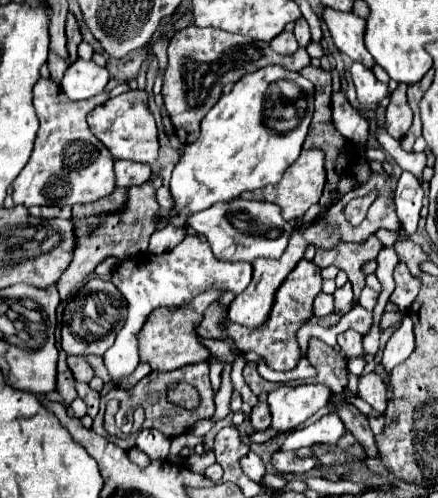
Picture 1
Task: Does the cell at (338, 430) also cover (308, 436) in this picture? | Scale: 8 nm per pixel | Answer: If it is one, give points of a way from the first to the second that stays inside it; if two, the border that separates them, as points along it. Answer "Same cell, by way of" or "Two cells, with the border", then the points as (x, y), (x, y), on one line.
Same cell, by way of (316, 435)

